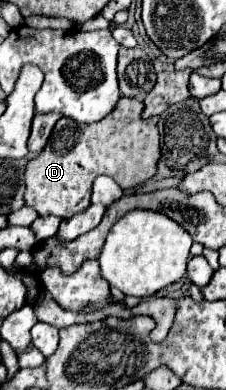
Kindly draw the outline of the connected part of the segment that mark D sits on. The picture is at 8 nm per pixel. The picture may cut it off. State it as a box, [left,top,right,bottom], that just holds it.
[26,97,160,219]

